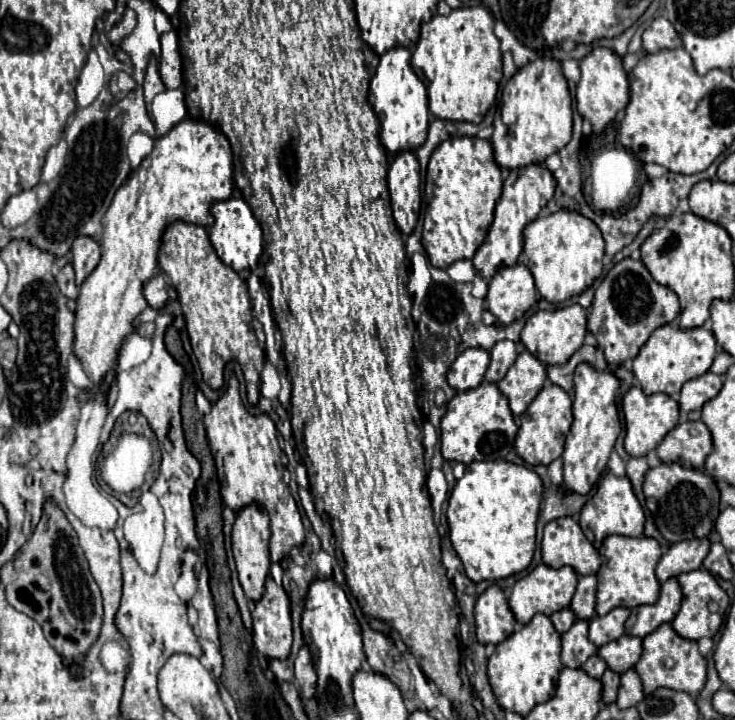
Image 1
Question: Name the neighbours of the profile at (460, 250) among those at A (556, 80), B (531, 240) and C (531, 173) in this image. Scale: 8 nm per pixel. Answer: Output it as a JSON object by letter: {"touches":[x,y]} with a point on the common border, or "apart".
{"A":{"touches":[494,156]},"B":"apart","C":{"touches":[492,219]}}

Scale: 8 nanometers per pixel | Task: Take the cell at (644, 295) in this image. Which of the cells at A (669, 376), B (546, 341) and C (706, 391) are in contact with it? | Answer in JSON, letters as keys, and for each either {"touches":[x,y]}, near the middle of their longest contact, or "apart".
{"A":{"touches":[650,335]},"B":{"touches":[586,321]},"C":"apart"}

